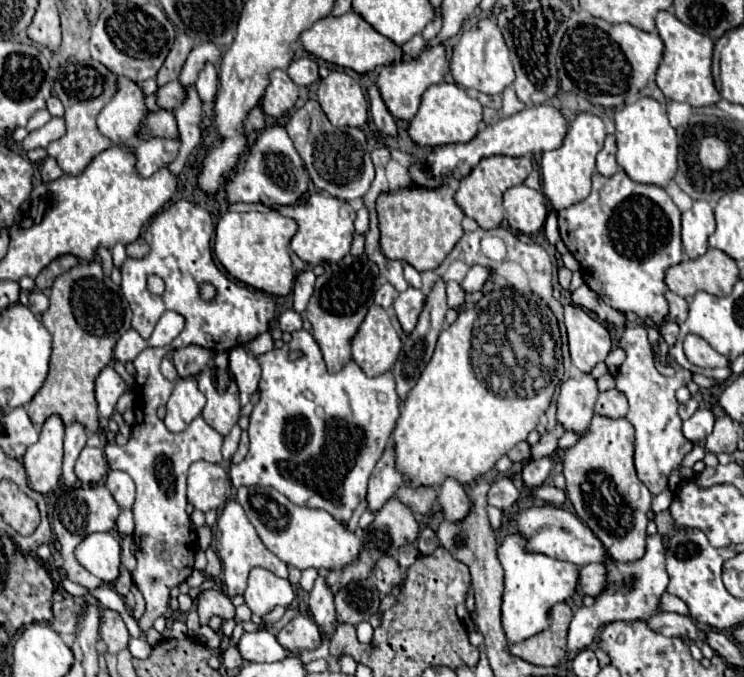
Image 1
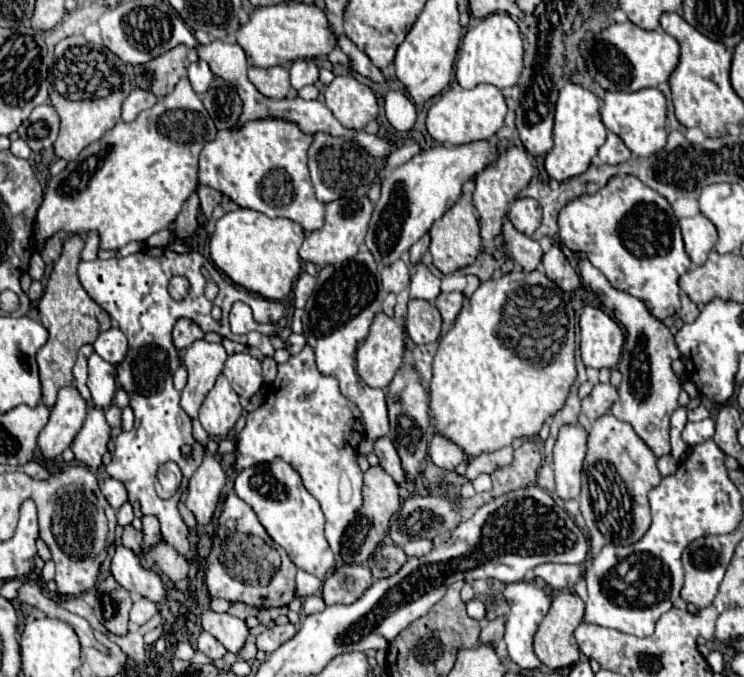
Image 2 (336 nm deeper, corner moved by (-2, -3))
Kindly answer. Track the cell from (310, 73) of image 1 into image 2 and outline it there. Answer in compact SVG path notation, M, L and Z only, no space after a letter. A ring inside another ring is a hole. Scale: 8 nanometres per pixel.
M298 59L290 65L290 83L298 91L304 85L312 85L318 81L318 67L314 61Z

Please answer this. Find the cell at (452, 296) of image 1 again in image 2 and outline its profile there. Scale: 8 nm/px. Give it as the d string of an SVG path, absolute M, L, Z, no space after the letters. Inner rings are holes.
M418 263L414 275L410 277L410 297L434 301L438 293L440 293L440 279L434 277L424 263Z

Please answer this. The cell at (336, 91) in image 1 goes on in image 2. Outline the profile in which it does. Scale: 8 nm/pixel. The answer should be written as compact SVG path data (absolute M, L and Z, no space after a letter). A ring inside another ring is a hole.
M336 77L324 91L326 95L326 107L334 113L334 117L346 127L346 129L364 129L372 119L378 115L378 101L368 85L362 85L354 77Z

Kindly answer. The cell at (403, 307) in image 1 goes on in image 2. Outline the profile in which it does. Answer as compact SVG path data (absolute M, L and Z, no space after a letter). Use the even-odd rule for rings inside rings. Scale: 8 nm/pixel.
M410 299L406 315L406 333L416 343L434 343L440 337L442 317L434 303L426 299Z

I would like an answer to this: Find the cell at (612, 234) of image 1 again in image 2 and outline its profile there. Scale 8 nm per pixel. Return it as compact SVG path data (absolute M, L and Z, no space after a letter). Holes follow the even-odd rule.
M614 175L602 189L598 189L598 193L576 197L562 209L558 217L558 229L560 241L570 251L584 251L590 263L606 275L610 285L644 301L650 309L650 315L654 315L658 321L664 321L680 309L678 277L690 269L690 257L684 251L680 225L670 203L660 193L654 193L654 189L648 185L642 185L638 177Z

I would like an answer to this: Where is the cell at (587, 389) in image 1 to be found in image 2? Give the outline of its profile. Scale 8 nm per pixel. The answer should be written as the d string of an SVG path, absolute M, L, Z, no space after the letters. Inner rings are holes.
M574 425L560 427L554 445L554 471L556 471L556 493L560 499L578 499L582 463L586 457L588 431Z

